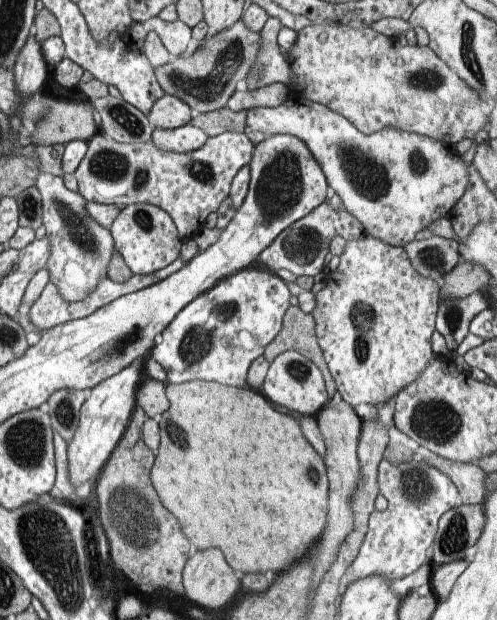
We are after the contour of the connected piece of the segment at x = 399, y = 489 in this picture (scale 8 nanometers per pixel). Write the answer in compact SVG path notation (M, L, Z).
M420 456L396 465L384 458L378 466L378 486L383 490L380 493L393 502L388 502L387 510L375 510L368 516L366 537L344 584L374 574L385 575L392 582L414 573L428 561L425 552L434 543L441 515L461 503L455 483Z

